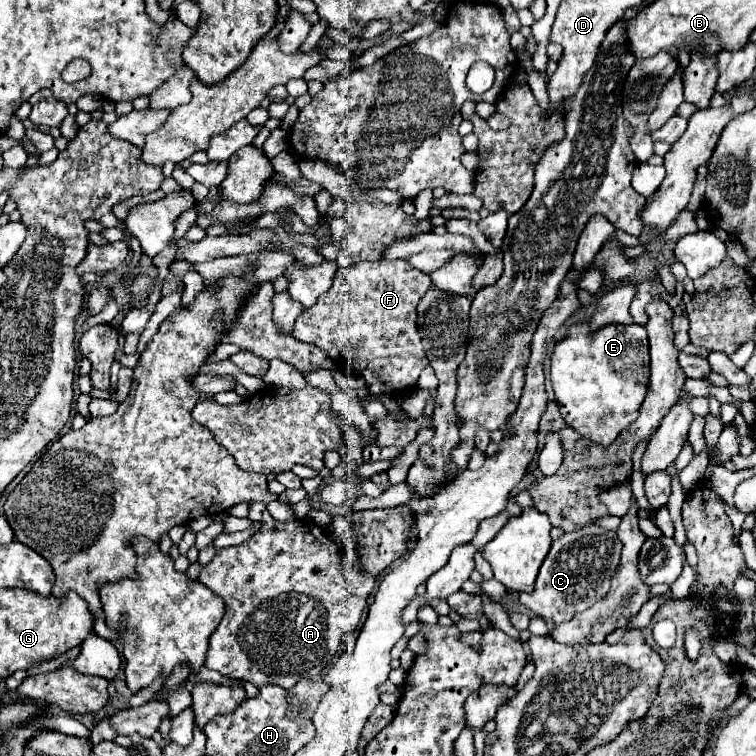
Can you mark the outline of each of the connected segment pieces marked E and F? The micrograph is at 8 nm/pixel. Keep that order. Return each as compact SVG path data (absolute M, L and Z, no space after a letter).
M588 321L570 325L568 335L554 345L550 359L550 379L556 401L564 421L576 429L582 437L588 437L598 445L612 445L614 439L632 425L640 415L640 405L648 389L648 335L642 325L604 325L602 329L590 331Z
M382 259L376 263L364 261L348 269L338 269L334 285L318 299L314 307L302 311L302 315L296 319L294 337L318 345L318 349L326 351L326 355L336 363L342 363L344 357L350 363L350 367L364 377L368 389L376 397L380 395L394 397L404 389L416 387L422 367L428 365L428 359L420 343L420 334L416 329L416 305L422 299L424 291L428 289L430 289L430 277L402 259Z

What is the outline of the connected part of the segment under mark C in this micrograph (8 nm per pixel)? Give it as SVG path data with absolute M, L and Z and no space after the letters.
M586 525L574 533L564 533L552 543L550 553L540 567L534 591L520 593L520 603L546 621L570 621L574 615L586 611L608 593L610 579L620 561L620 549L622 543L616 533L604 531L598 525Z

